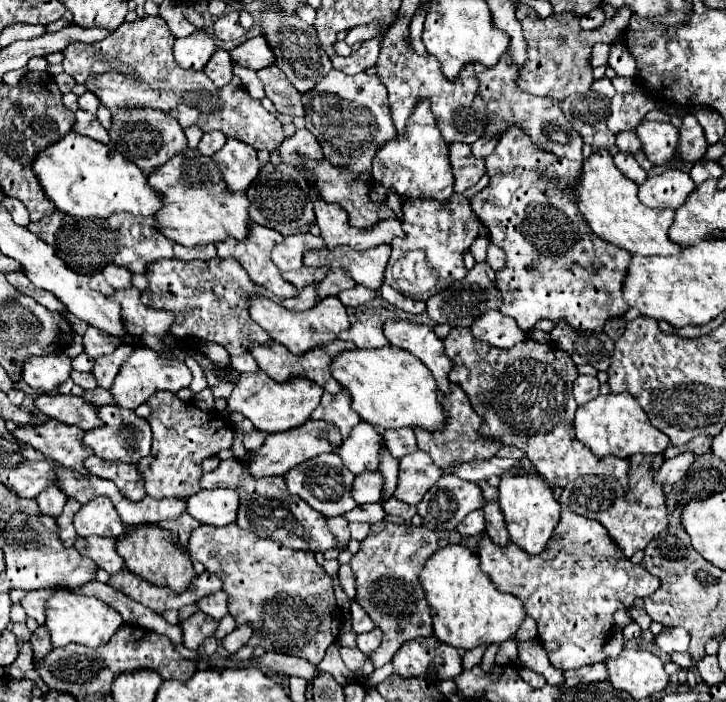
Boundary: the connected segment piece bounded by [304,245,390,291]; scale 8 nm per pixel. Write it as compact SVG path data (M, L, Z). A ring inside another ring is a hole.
M378 245L366 251L354 251L350 247L336 247L334 251L330 251L324 247L320 251L306 251L304 265L310 267L328 265L332 269L344 267L350 271L352 279L358 285L378 291L384 283L384 269L388 257L390 257L390 245Z

